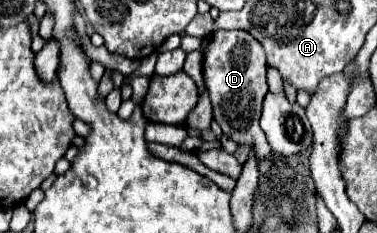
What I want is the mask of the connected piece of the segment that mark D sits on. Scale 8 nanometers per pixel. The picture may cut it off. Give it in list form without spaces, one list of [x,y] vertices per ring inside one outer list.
[[[216,31],[206,47],[202,63],[202,77],[212,101],[214,121],[220,125],[226,137],[238,145],[252,147],[260,157],[270,153],[266,135],[258,125],[262,99],[268,91],[266,69],[268,67],[262,45],[246,31]]]

